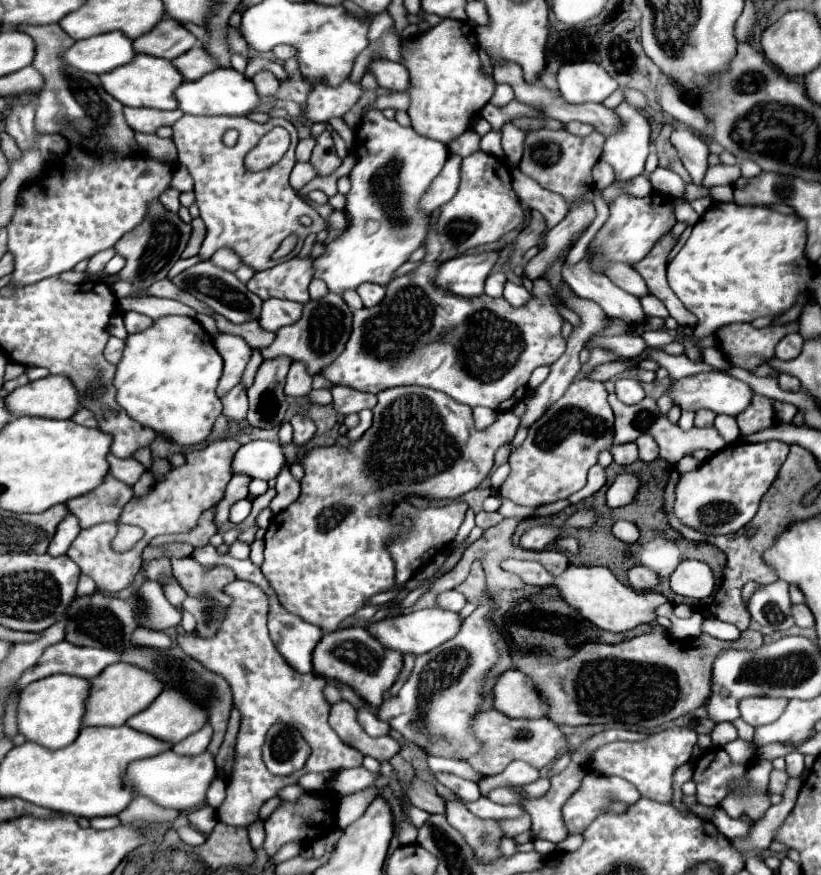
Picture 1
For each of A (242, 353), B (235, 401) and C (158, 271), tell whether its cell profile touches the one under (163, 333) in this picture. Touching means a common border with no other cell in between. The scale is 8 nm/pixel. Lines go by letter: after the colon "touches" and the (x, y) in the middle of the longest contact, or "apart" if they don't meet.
A: touches (222, 367)
B: touches (222, 406)
C: apart

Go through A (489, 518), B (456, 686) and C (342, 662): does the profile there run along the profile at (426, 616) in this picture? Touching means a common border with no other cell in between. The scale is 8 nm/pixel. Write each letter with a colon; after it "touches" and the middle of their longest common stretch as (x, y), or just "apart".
A: apart
B: touches (443, 643)
C: touches (382, 643)

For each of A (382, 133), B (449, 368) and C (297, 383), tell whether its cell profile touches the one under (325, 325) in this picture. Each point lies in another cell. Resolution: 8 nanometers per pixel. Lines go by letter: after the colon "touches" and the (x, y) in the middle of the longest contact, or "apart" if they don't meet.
A: touches (335, 294)
B: touches (345, 345)
C: touches (303, 367)

